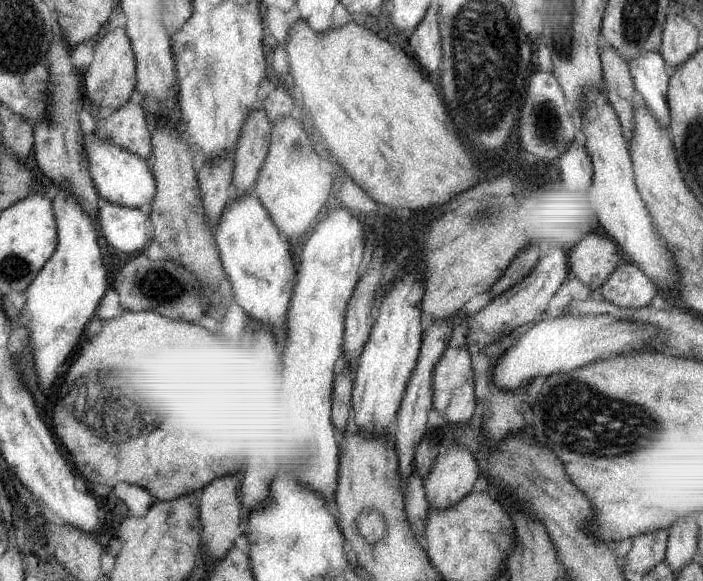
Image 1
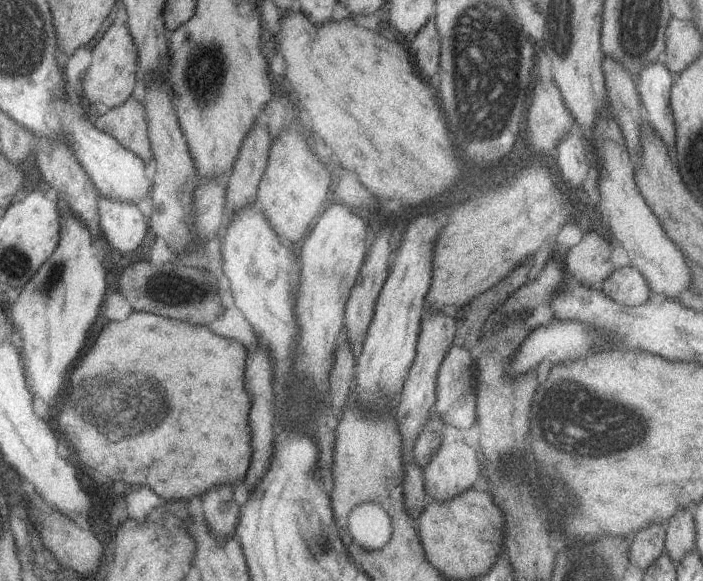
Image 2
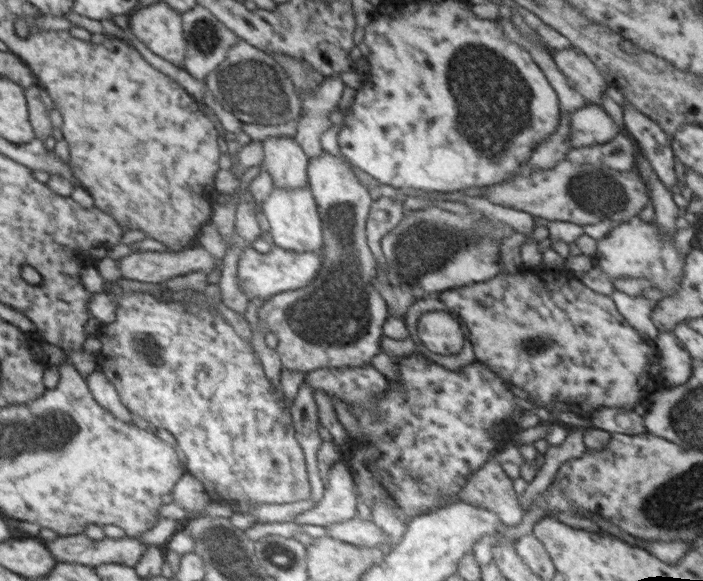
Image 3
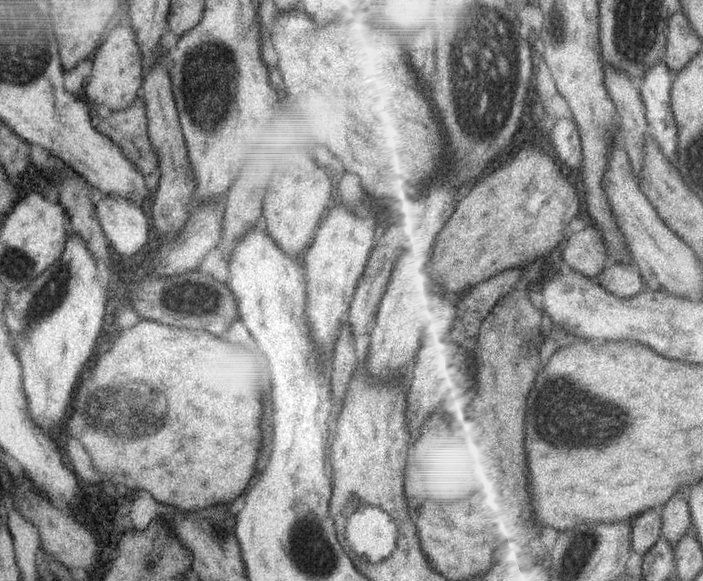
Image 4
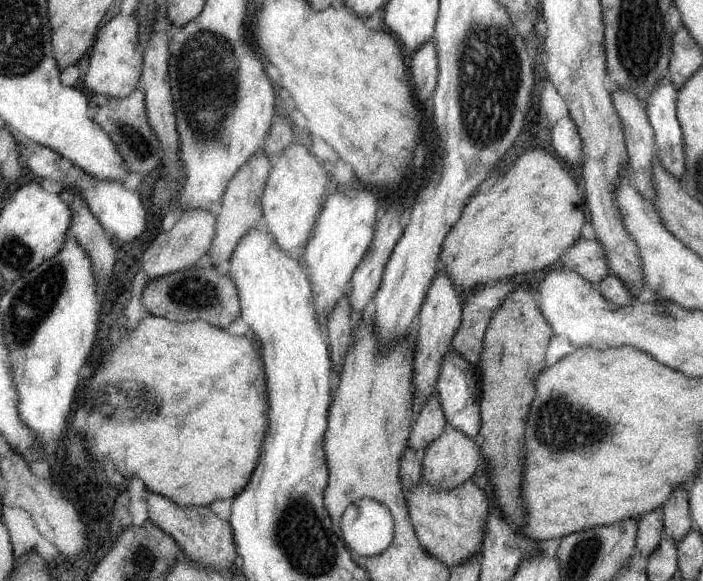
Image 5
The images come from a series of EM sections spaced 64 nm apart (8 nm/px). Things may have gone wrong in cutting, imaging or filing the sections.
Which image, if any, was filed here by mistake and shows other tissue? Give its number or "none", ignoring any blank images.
3

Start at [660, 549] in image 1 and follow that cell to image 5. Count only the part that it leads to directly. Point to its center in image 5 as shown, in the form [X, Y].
[651, 528]

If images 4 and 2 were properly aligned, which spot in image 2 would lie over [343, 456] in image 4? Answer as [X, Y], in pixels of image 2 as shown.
[340, 449]

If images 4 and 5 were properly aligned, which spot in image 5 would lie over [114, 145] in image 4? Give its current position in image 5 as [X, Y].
[111, 138]

